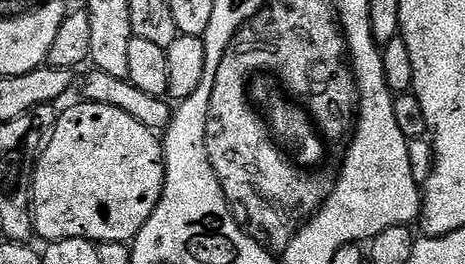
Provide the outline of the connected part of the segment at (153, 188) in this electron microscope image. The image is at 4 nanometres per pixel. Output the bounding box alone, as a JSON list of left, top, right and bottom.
[33,104,165,243]

